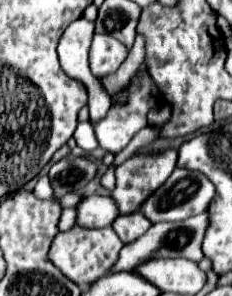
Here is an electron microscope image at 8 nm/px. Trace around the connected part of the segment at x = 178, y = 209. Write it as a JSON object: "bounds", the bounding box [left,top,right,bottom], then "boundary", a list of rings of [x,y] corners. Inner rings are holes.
{"bounds":[141,167,215,223],"boundary":[[[177,167],[171,177],[147,199],[147,205],[143,205],[141,213],[151,221],[151,223],[159,223],[159,221],[183,221],[195,213],[203,213],[207,211],[207,205],[211,203],[215,195],[215,185],[199,171],[189,171],[189,169],[181,169]]]}

